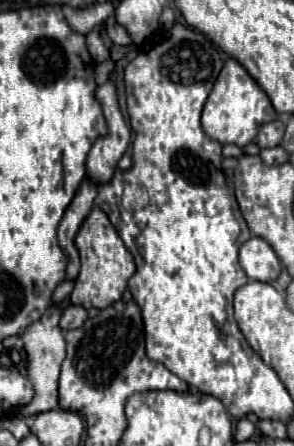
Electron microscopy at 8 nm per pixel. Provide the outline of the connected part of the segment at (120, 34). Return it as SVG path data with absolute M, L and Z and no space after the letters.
M108 17L104 25L106 25L106 33L114 45L128 45L130 43L130 35L126 33L126 29L122 25L116 23L114 17Z

